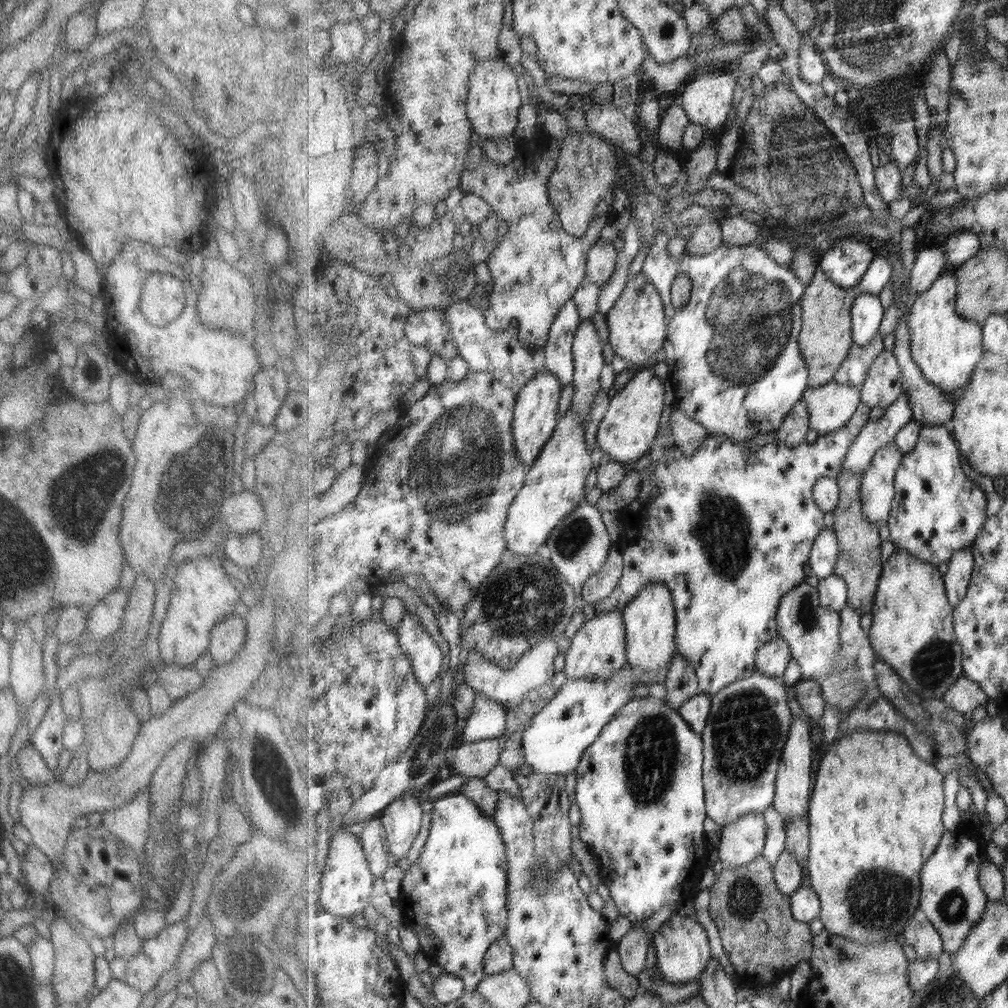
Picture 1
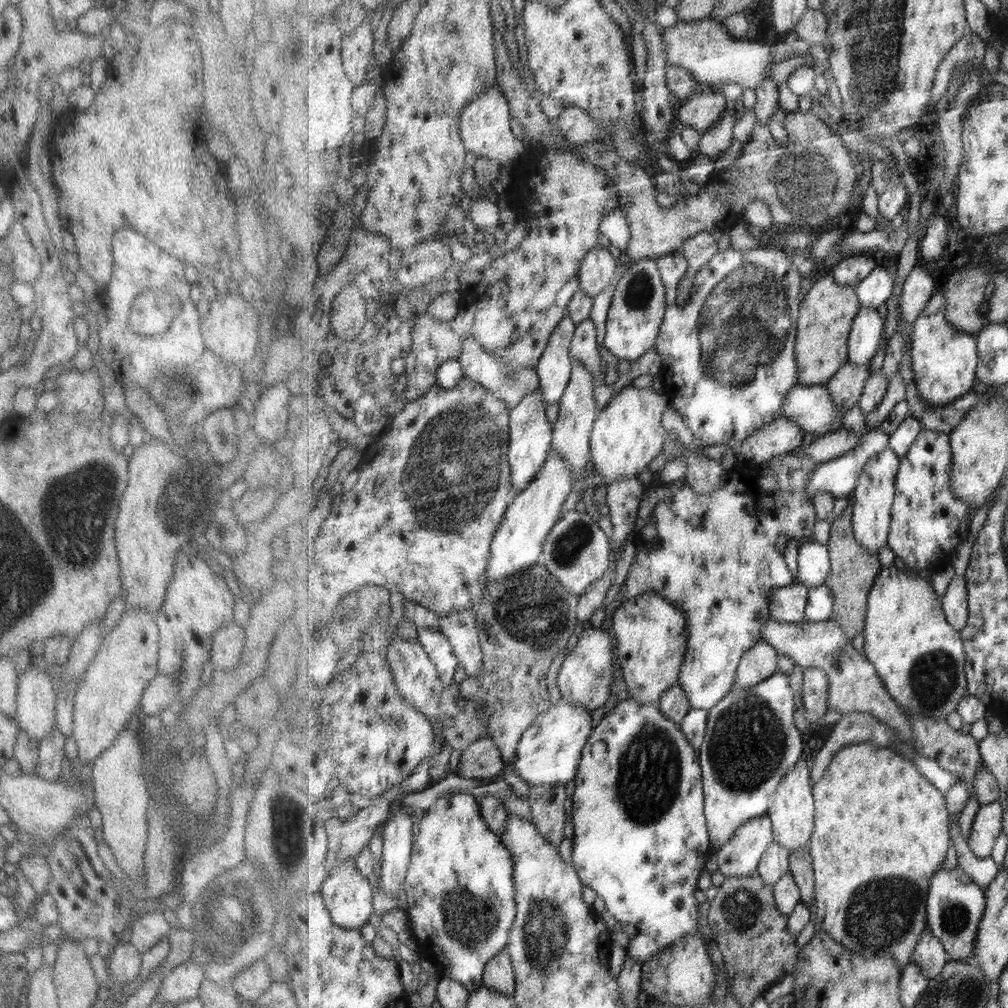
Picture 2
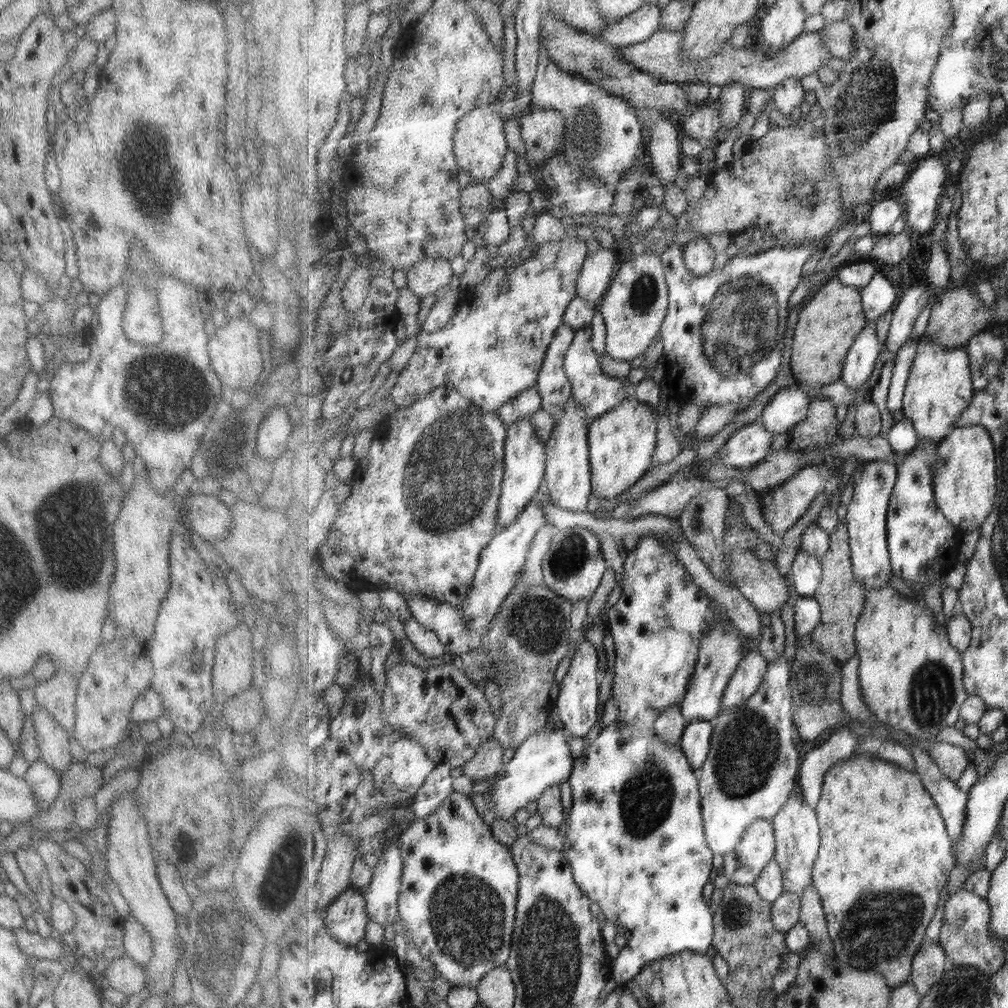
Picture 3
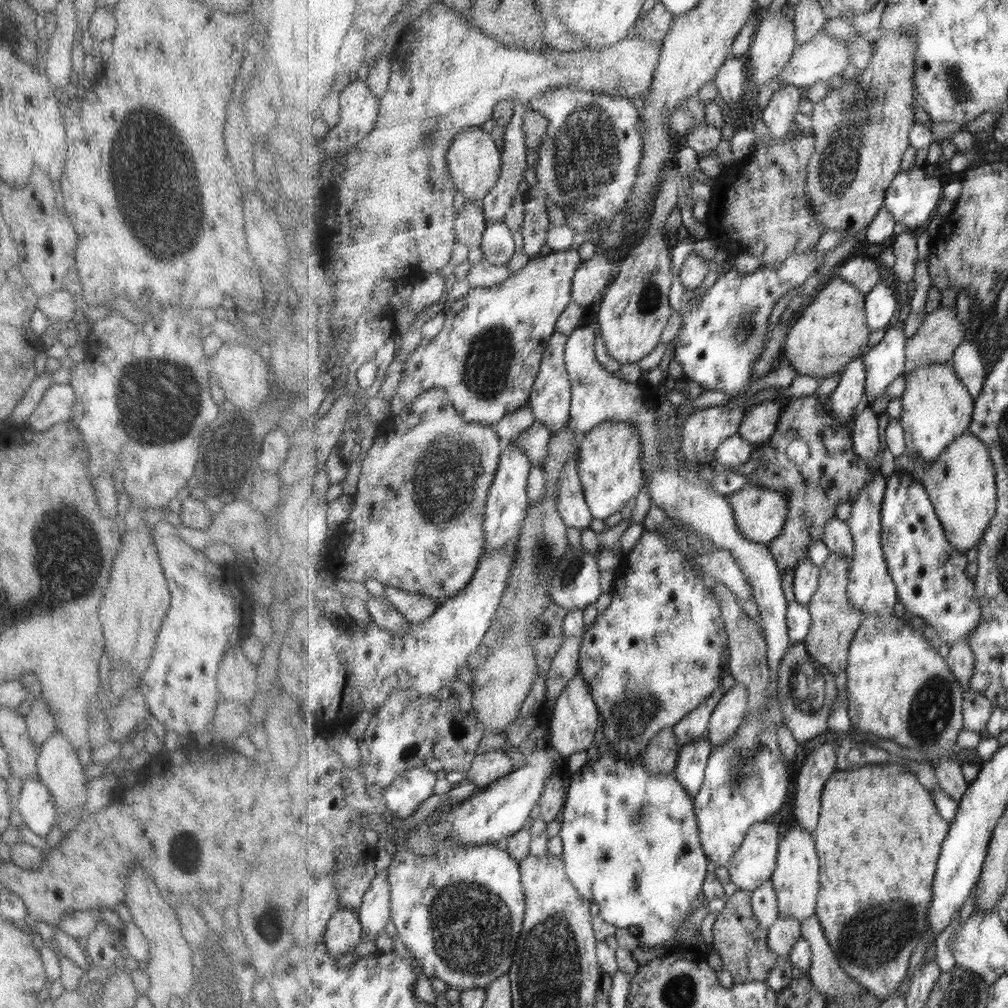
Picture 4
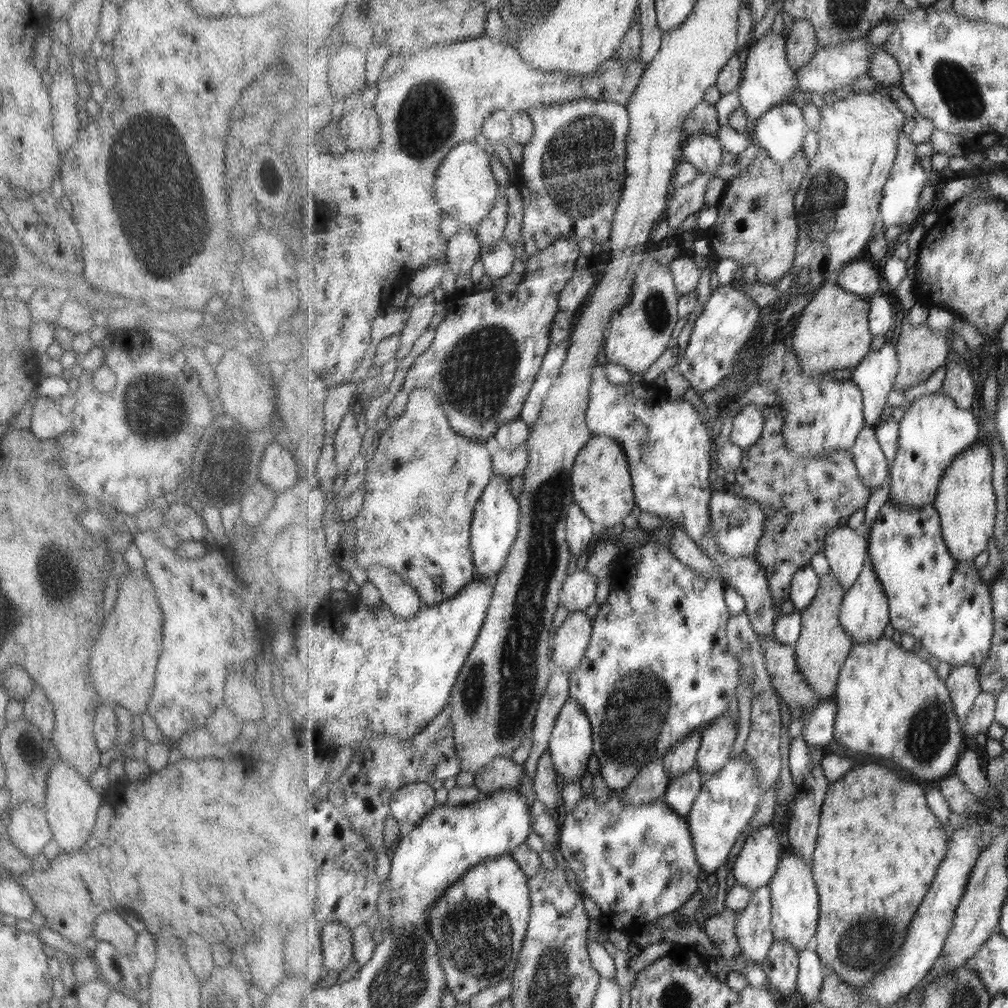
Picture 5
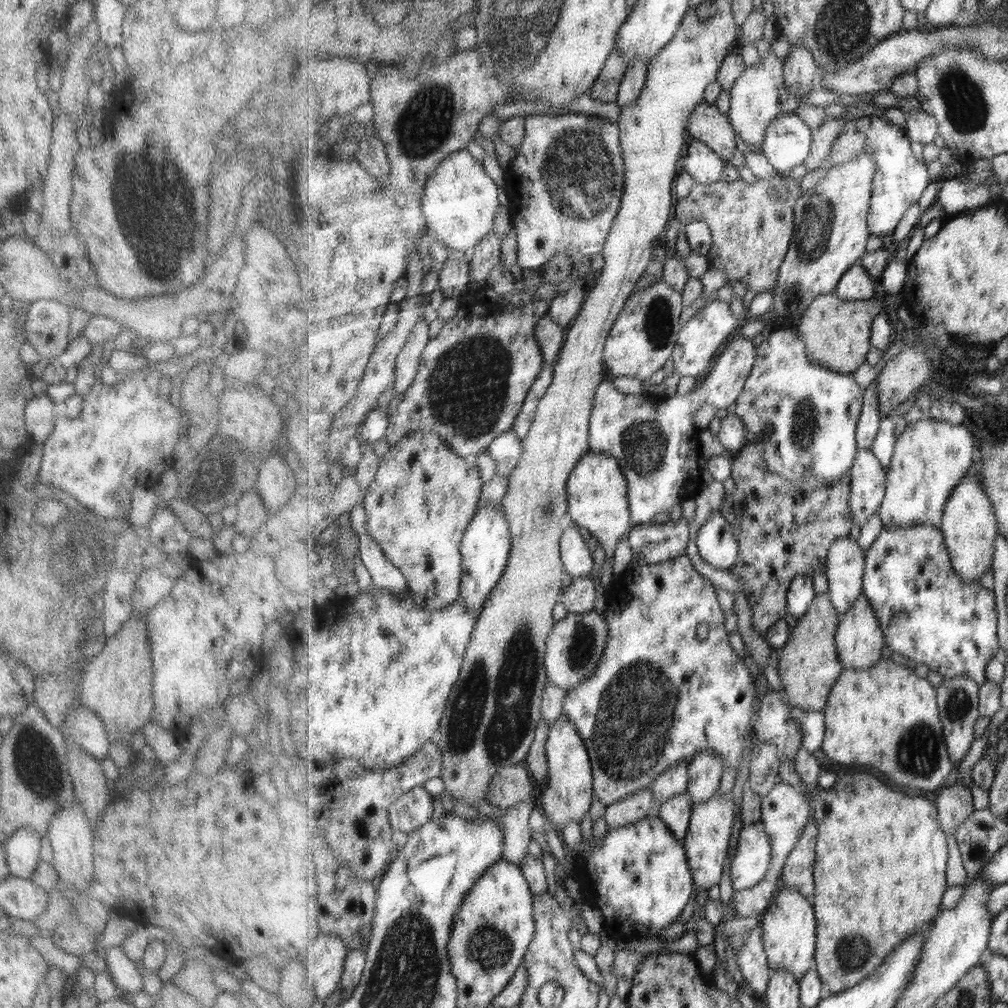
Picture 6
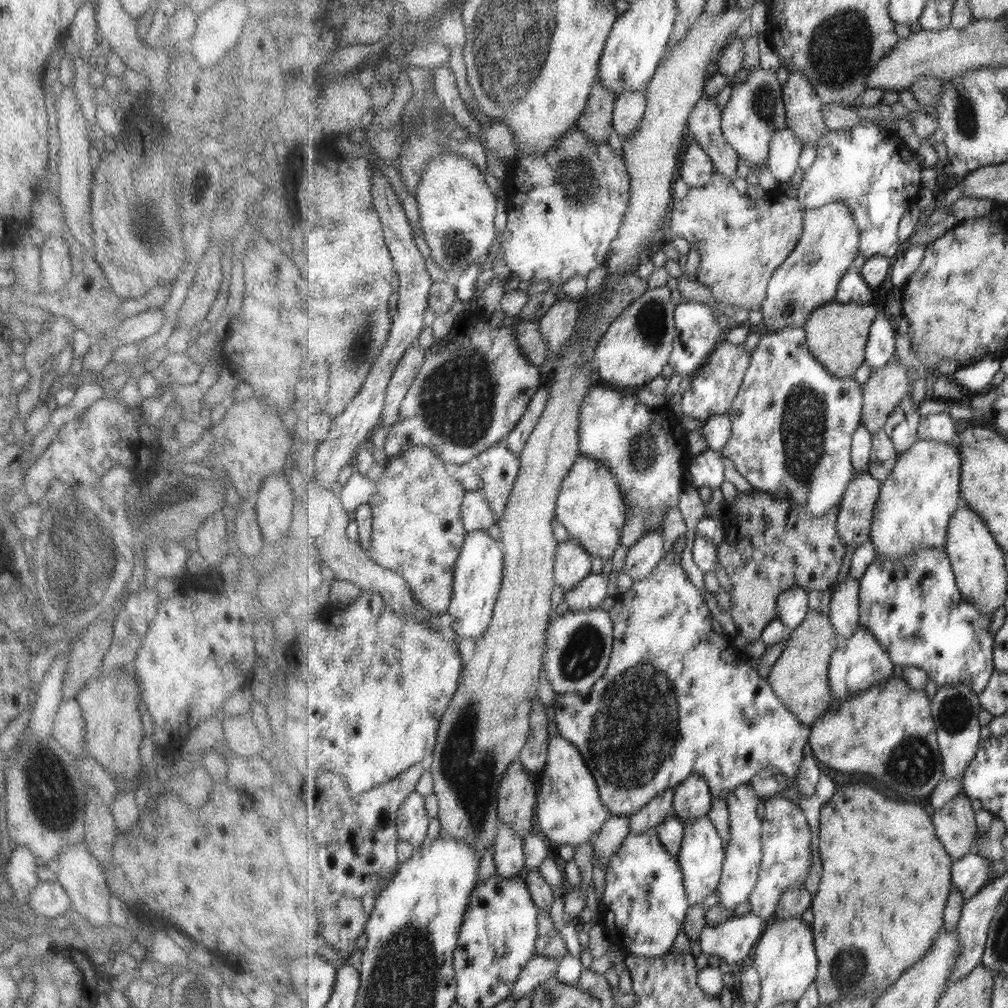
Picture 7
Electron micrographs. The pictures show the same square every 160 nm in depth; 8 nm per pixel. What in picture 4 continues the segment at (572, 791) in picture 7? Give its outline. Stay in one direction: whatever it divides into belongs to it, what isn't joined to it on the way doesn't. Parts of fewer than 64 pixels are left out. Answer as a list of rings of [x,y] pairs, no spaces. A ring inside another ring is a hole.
[[[579,670],[577,677],[569,682],[567,689],[563,690],[559,696],[550,717],[550,723],[546,726],[547,732],[551,735],[551,746],[562,758],[568,759],[571,754],[575,754],[579,750],[586,751],[593,744],[597,728],[599,728],[599,713],[600,708],[597,707],[597,702],[593,699],[589,680]]]

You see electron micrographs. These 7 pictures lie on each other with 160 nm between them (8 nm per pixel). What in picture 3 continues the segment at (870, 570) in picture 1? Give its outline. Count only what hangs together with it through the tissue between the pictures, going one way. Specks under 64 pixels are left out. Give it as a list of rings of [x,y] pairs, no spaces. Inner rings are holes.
[[[842,520],[838,529],[830,535],[830,549],[822,558],[823,576],[818,591],[814,597],[821,607],[821,622],[812,632],[816,646],[842,667],[855,657],[857,652],[856,628],[864,612],[867,588],[856,580],[853,570],[852,550],[850,549],[850,534],[847,522]]]

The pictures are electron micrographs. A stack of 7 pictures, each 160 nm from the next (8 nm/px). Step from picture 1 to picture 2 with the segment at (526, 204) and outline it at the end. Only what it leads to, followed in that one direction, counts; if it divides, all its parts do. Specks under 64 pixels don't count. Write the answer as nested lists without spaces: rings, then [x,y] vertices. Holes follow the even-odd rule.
[[[551,149],[543,154],[536,155],[536,164],[537,168],[533,170],[533,174],[527,178],[527,186],[529,186],[529,192],[533,194],[533,208],[525,208],[527,212],[521,212],[523,218],[527,220],[527,224],[533,226],[533,230],[529,231],[527,238],[523,241],[523,244],[519,248],[514,249],[513,251],[503,252],[501,256],[496,257],[491,263],[489,263],[482,270],[482,274],[478,282],[473,283],[473,304],[470,306],[465,306],[461,308],[458,312],[458,317],[454,320],[447,321],[445,323],[441,321],[435,321],[429,312],[423,317],[414,319],[414,326],[412,328],[412,351],[409,353],[409,356],[406,356],[405,371],[403,374],[398,375],[397,380],[394,382],[394,391],[400,398],[408,403],[417,400],[428,393],[428,390],[437,385],[437,373],[440,369],[440,366],[449,360],[459,360],[461,356],[461,350],[464,348],[464,342],[468,336],[472,336],[475,340],[478,340],[482,344],[482,347],[489,352],[501,353],[500,358],[502,362],[506,362],[511,369],[513,368],[528,368],[535,369],[539,361],[542,359],[543,353],[549,344],[550,338],[553,335],[553,331],[560,326],[560,323],[564,321],[565,316],[568,314],[568,306],[571,302],[571,299],[580,291],[580,268],[581,264],[584,262],[587,254],[599,246],[599,237],[601,236],[601,222],[605,216],[608,216],[611,212],[615,211],[620,206],[620,194],[618,193],[617,186],[611,178],[607,178],[608,174],[601,168],[596,167],[592,162],[586,161],[577,151],[573,149]]]

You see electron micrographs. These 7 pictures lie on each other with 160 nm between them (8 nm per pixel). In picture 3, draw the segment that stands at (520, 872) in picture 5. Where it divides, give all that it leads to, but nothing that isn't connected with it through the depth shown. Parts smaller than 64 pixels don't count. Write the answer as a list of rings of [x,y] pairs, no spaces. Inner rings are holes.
[[[453,792],[447,798],[447,801],[427,818],[415,818],[413,823],[403,831],[398,843],[403,853],[404,862],[398,907],[400,910],[400,920],[406,932],[404,938],[407,947],[416,947],[422,958],[431,962],[432,966],[434,966],[452,987],[476,988],[481,980],[487,976],[487,973],[496,969],[498,966],[506,965],[512,953],[518,894],[520,893],[520,870],[518,869],[516,859],[512,855],[511,848],[503,844],[500,840],[497,840],[491,826],[483,822],[483,818],[477,814],[477,808],[473,805],[471,796],[468,794],[457,794],[457,792]]]

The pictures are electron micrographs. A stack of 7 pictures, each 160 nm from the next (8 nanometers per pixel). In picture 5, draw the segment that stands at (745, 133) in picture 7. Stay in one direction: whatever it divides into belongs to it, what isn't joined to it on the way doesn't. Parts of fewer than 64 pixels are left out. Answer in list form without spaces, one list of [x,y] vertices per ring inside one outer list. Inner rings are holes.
[[[770,30],[753,41],[745,59],[744,80],[741,81],[738,90],[745,116],[754,120],[756,124],[757,120],[776,106],[786,102],[793,102],[791,92],[800,90],[796,73],[788,61],[786,37]]]

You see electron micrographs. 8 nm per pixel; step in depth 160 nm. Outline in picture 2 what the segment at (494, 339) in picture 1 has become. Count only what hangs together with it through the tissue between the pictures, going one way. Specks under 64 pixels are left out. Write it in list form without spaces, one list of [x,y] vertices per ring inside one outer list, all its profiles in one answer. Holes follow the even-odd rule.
[[[472,336],[466,338],[461,352],[460,362],[463,365],[464,374],[495,393],[503,402],[507,402],[509,409],[519,405],[526,396],[540,388],[540,378],[536,369],[528,366],[511,369],[506,362],[502,362],[501,353],[485,350]]]

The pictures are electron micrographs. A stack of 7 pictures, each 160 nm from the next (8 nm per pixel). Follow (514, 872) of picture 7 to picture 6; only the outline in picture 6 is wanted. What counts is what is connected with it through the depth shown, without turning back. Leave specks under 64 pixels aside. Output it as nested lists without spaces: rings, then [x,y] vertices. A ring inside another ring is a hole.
[[[536,798],[521,802],[519,806],[515,806],[508,811],[503,811],[493,804],[488,804],[487,800],[477,805],[477,810],[480,813],[486,813],[488,816],[504,822],[502,828],[504,830],[503,858],[517,866],[520,866],[524,858],[530,854],[529,845],[532,841],[530,818],[536,806]]]

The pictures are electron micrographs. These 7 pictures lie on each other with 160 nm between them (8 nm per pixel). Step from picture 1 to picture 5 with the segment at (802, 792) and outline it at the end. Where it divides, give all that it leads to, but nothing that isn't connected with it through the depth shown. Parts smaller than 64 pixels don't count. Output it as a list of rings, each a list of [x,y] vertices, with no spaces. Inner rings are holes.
[[[784,850],[780,868],[768,884],[772,894],[772,925],[777,941],[787,939],[800,954],[805,951],[811,938],[816,936],[820,921],[820,891],[814,878],[812,862],[805,860],[796,850]]]

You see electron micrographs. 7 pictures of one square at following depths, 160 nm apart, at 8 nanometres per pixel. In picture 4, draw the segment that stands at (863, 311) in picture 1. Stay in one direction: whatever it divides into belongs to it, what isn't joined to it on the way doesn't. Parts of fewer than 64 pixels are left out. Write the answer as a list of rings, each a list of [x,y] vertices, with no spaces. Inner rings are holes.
[[[864,357],[856,358],[851,364],[846,366],[846,369],[841,373],[840,381],[838,382],[837,387],[829,395],[830,397],[830,411],[827,410],[827,413],[831,412],[831,415],[840,421],[840,426],[842,429],[847,428],[846,424],[854,420],[854,425],[856,422],[856,417],[861,412],[864,407],[863,395],[866,394],[866,378],[868,376],[867,366],[864,363]]]

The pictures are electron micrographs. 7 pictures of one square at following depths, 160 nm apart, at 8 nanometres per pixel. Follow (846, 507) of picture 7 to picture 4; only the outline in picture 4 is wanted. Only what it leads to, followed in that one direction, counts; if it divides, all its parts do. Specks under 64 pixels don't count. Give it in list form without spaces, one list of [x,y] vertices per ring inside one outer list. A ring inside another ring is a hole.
[[[870,406],[863,407],[853,426],[854,450],[867,464],[876,466],[881,455],[881,434],[879,434],[879,414]]]

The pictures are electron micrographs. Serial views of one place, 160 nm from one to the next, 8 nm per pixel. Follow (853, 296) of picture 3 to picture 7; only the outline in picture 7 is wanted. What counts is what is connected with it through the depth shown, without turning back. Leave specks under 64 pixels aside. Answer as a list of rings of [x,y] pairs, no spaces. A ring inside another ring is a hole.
[[[829,302],[814,310],[812,317],[804,325],[807,345],[814,355],[837,378],[853,377],[866,362],[866,350],[873,322],[879,314],[879,308],[873,304]]]

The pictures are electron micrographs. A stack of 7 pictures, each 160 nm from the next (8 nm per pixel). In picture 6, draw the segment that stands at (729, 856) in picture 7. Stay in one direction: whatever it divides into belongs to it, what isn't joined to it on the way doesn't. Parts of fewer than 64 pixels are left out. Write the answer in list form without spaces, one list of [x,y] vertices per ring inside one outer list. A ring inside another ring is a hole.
[[[761,820],[742,826],[730,867],[734,890],[749,890],[768,876],[772,850],[771,838]]]

